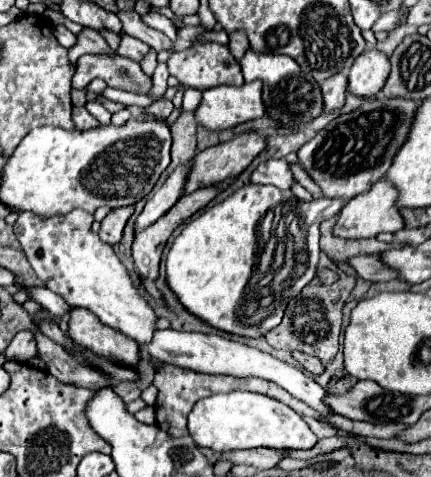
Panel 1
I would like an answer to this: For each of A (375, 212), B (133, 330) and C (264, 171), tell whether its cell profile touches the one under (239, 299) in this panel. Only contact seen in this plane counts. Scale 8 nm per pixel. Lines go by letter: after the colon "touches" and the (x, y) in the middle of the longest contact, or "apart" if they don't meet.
A: touches (341, 208)
B: apart
C: touches (270, 184)

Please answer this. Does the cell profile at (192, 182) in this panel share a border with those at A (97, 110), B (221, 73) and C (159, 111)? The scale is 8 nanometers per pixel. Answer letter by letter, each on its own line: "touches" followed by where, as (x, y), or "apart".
A: apart
B: apart
C: apart

